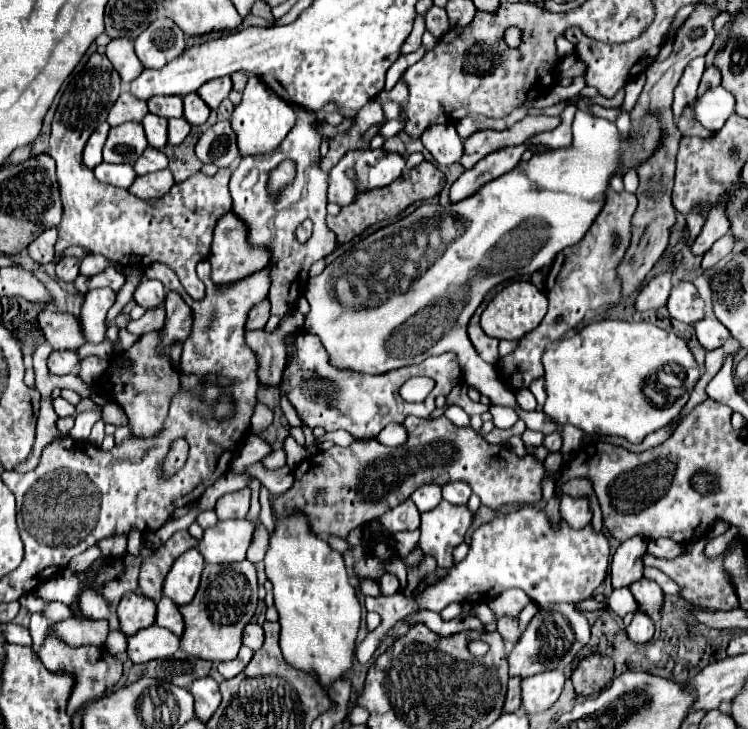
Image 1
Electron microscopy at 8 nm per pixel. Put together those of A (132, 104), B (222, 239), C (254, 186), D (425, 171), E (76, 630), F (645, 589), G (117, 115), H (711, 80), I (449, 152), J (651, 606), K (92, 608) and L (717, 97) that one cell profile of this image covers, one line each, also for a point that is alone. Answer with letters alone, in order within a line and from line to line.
A G
B
C
D
E
F J
H
I
K
L

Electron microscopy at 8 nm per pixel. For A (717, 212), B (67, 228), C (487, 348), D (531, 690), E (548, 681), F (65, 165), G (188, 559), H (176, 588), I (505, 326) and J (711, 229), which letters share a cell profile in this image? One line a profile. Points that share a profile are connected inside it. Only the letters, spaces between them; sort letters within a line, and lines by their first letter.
A J
B F
C
D E
G H
I

